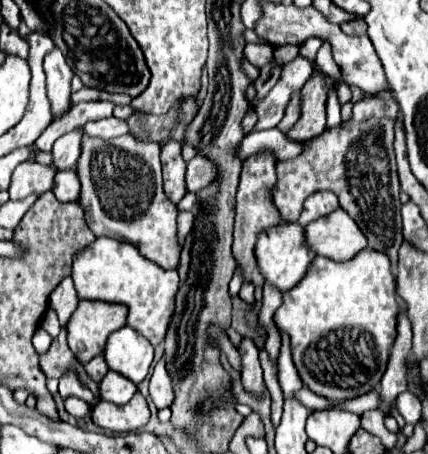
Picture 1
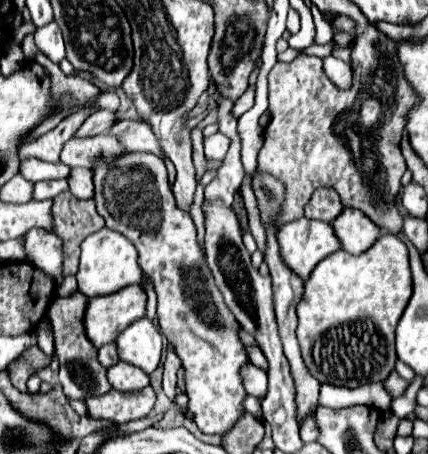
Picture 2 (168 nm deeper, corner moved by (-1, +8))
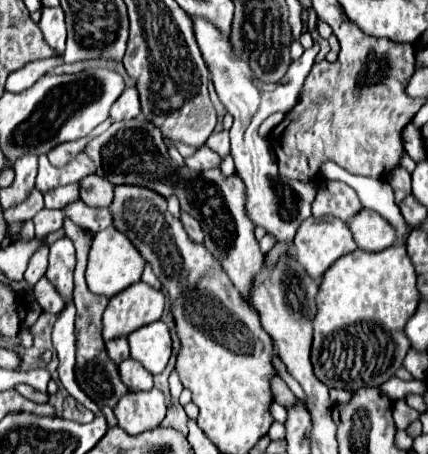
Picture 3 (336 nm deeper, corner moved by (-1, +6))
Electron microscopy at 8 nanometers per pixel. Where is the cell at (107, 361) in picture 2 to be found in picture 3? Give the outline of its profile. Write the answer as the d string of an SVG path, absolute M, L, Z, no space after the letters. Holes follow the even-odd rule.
M122 336L122 338L114 338L114 340L108 340L106 342L106 350L110 354L110 358L120 364L124 362L128 356L130 356L130 350L128 350L128 340Z

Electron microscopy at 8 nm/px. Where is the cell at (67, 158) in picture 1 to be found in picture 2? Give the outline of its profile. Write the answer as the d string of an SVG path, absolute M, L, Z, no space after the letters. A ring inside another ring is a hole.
M100 110L96 114L92 114L90 118L86 118L86 122L74 132L74 138L90 138L90 136L98 136L102 132L106 132L116 120L114 112L106 112Z

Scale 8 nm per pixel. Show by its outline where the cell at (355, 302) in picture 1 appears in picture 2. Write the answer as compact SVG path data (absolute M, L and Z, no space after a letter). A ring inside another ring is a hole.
M380 236L358 256L342 248L326 256L304 282L304 294L296 306L296 334L308 372L318 382L346 388L386 380L396 362L396 324L410 296L408 248L398 236Z

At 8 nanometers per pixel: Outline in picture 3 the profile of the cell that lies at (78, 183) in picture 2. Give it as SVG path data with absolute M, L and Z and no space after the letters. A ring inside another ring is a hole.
M92 176L80 182L80 198L86 206L92 208L108 208L114 200L114 184L106 182L104 178Z

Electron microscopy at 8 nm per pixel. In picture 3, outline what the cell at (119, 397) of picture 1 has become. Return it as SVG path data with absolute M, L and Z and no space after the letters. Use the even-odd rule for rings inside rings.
M126 358L118 368L120 368L120 374L122 374L122 380L124 380L126 386L130 386L134 392L154 388L154 384L152 384L152 374L150 374L140 362L136 362L136 360L132 360L132 358Z

